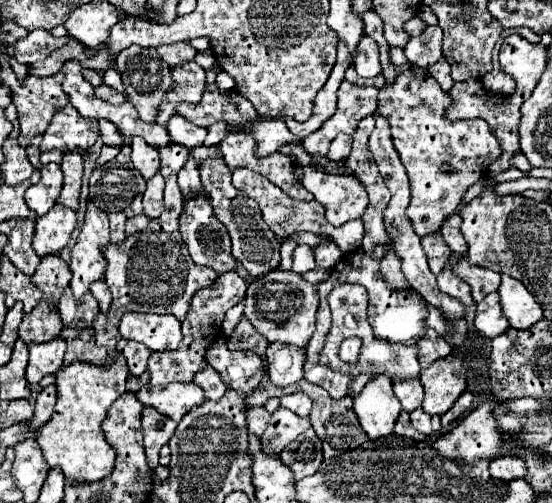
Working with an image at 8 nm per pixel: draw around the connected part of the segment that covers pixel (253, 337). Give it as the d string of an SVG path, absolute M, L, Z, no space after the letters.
M241 317L241 321L237 323L237 327L227 343L231 349L251 349L251 351L255 349L259 353L263 353L263 345L267 345L267 341L255 331L255 327L251 323L247 323L245 317Z

